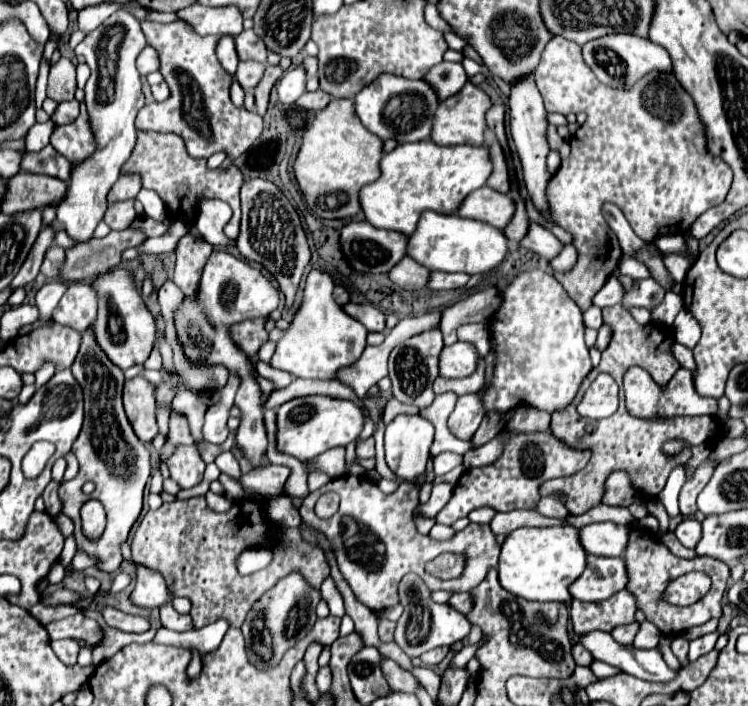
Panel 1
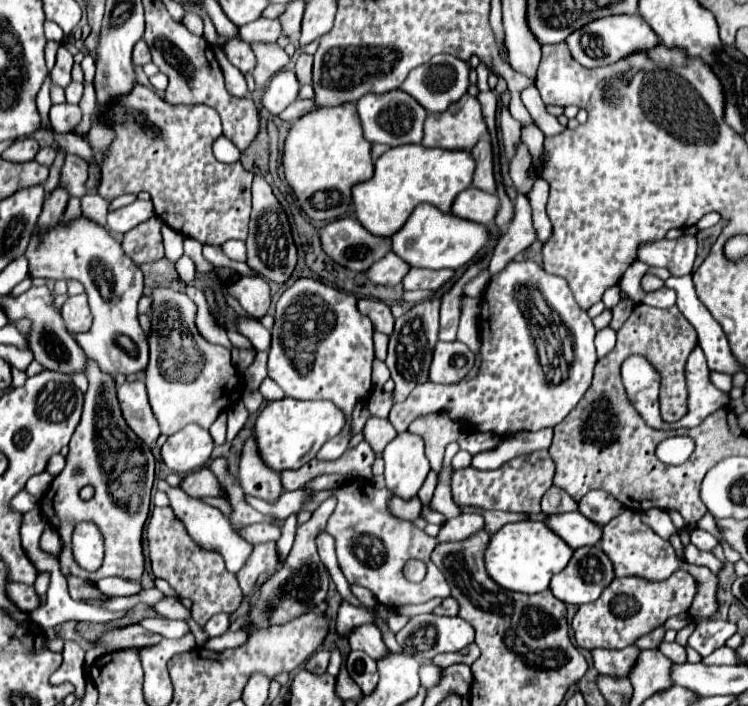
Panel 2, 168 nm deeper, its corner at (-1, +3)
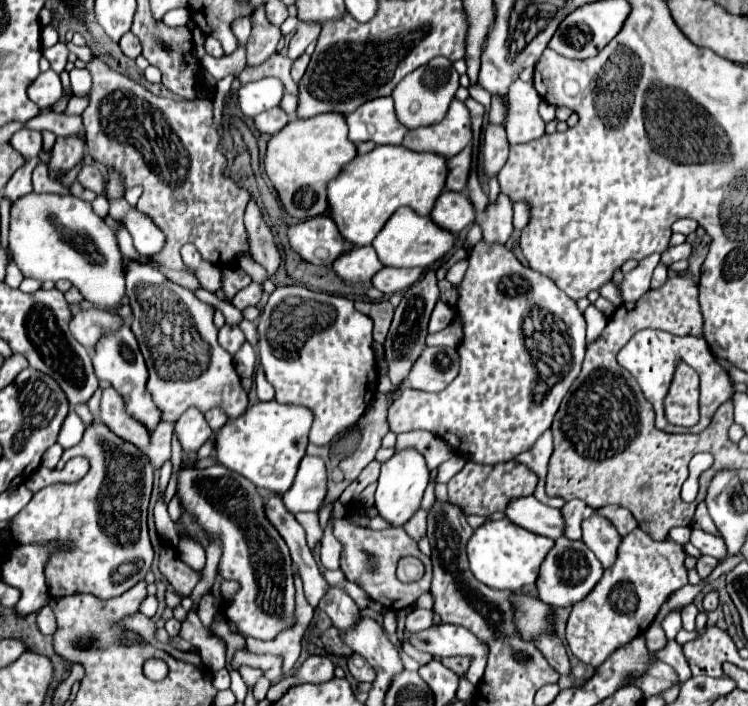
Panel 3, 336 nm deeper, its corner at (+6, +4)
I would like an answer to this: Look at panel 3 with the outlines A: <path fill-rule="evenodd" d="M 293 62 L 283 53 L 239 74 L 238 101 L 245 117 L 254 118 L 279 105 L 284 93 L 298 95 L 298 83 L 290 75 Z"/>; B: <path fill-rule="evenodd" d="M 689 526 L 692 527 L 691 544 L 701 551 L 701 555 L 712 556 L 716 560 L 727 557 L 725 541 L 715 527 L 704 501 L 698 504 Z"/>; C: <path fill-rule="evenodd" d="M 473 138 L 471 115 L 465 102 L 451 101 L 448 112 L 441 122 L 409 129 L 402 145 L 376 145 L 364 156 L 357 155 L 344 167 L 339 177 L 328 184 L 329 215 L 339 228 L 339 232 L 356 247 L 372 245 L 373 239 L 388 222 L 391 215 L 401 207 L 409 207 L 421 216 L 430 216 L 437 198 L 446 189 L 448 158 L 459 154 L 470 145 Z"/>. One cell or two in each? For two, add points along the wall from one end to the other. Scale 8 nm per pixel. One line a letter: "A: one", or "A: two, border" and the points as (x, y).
A: two, border (241, 85), (248, 81), (272, 75), (280, 80), (286, 92)
B: two, border (692, 529), (702, 529), (720, 537)
C: two, border (402, 145), (414, 151), (441, 153), (447, 158)

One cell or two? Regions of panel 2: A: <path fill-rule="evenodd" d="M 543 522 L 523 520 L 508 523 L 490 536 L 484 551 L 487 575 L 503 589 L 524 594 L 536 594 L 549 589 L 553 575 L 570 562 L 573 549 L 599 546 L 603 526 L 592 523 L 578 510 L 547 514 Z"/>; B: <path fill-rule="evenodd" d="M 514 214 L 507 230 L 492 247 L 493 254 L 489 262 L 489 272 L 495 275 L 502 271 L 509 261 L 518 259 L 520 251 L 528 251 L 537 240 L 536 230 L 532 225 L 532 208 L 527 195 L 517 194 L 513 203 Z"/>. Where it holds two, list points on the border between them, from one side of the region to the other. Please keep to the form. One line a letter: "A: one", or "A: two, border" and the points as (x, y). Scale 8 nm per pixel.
A: two, border (542, 522), (557, 534), (572, 549)
B: one

